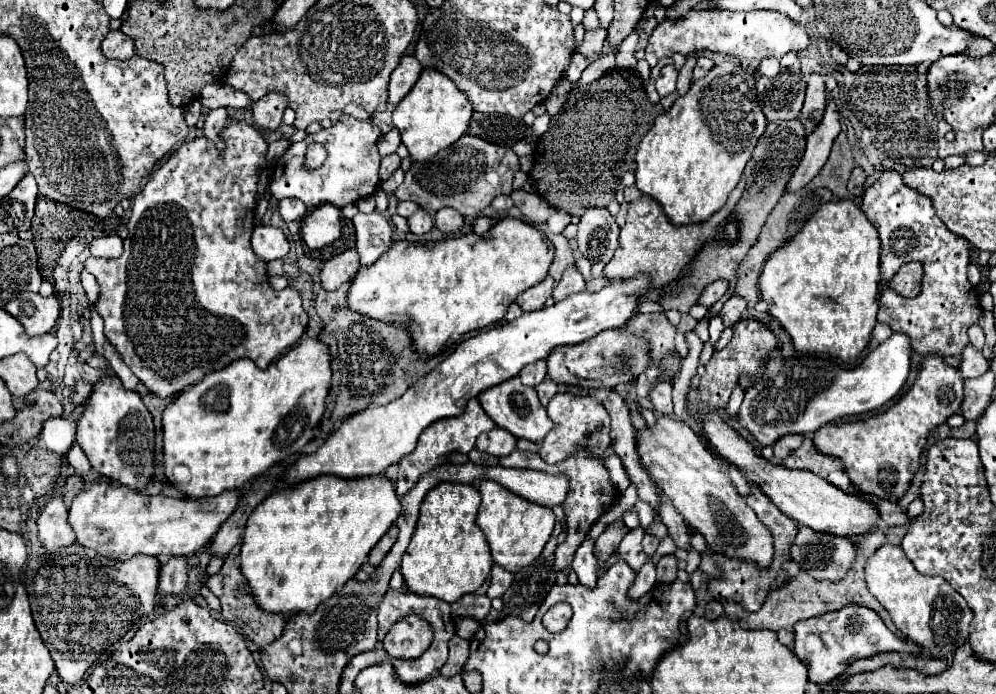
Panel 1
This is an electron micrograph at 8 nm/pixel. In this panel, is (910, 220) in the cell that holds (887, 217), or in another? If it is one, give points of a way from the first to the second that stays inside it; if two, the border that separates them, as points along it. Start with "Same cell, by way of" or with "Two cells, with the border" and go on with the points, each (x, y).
Same cell, by way of (898, 220)

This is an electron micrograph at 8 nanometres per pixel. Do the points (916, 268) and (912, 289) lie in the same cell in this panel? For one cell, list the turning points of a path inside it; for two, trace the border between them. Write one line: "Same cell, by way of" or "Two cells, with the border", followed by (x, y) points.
Same cell, by way of (916, 279)

